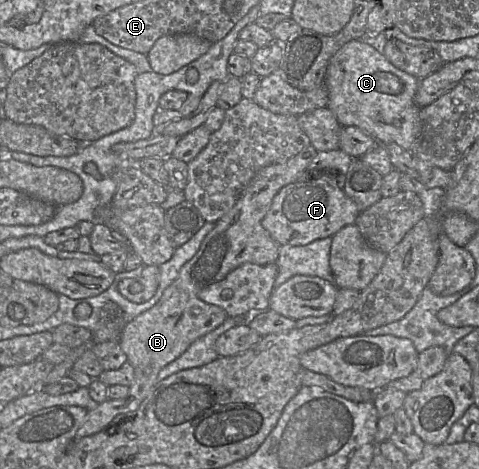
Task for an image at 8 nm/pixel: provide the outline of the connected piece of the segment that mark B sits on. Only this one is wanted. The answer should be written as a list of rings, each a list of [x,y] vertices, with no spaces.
[[[310,144],[294,157],[262,168],[250,181],[235,205],[214,223],[213,229],[206,235],[197,253],[182,266],[177,277],[164,290],[156,304],[125,325],[118,343],[127,357],[127,362],[134,369],[134,378],[129,386],[129,394],[123,399],[107,399],[98,404],[95,409],[88,411],[83,423],[75,434],[74,440],[80,440],[83,437],[96,434],[102,430],[109,430],[110,427],[108,426],[116,416],[136,411],[143,400],[149,395],[152,388],[159,382],[158,373],[160,370],[184,353],[195,340],[216,329],[225,321],[228,317],[225,310],[202,301],[198,296],[201,290],[223,280],[231,271],[243,264],[266,265],[277,261],[279,244],[263,228],[262,220],[269,211],[274,196],[282,187],[300,179],[317,152]]]

